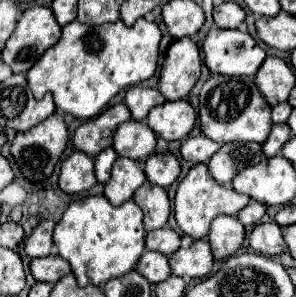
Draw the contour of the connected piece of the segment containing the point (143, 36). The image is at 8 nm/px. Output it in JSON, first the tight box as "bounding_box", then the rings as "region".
{"bounding_box":[28,17,160,119],"region":[[[144,17],[132,27],[126,27],[122,21],[108,25],[84,25],[72,21],[62,27],[60,41],[28,71],[30,91],[36,99],[42,99],[44,93],[50,91],[58,109],[78,119],[90,119],[98,115],[120,89],[138,85],[154,75],[160,37],[158,25]]]}

